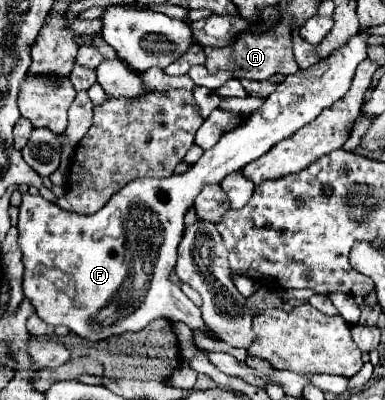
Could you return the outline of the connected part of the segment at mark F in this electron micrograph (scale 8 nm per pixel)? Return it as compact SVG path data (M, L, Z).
M358 33L358 35L354 35L342 49L334 49L334 53L330 53L330 55L328 55L326 59L322 59L320 63L316 63L316 65L312 65L312 67L308 67L308 69L302 69L302 71L298 71L298 73L294 73L294 75L288 75L288 77L278 85L278 89L276 89L272 95L266 97L264 105L262 105L256 113L248 115L248 119L246 119L242 125L238 125L236 129L232 129L232 131L228 131L226 135L222 135L220 141L218 141L212 149L204 151L204 155L198 159L198 163L194 163L184 175L172 175L172 177L168 177L168 179L134 179L134 181L130 181L128 185L124 185L124 187L122 187L98 213L94 213L94 215L78 215L78 213L74 215L74 213L66 213L64 209L58 209L58 205L46 201L46 199L40 197L40 195L30 195L30 193L22 195L20 219L18 219L18 225L16 225L16 227L18 227L18 247L20 247L20 251L22 251L22 263L24 263L24 285L22 285L22 287L24 287L24 297L34 305L36 315L38 315L44 323L48 323L48 325L64 325L64 327L68 327L72 333L76 333L78 337L84 337L84 339L88 339L88 341L102 341L102 339L108 339L108 337L112 337L112 335L120 335L120 333L128 333L128 331L142 331L150 321L154 321L154 319L158 319L158 317L166 317L168 321L182 321L182 323L186 323L192 331L200 331L202 335L218 341L220 337L218 337L214 331L210 331L210 329L206 327L206 323L202 321L200 309L182 293L180 285L176 285L176 283L172 283L172 281L168 279L170 271L172 271L174 265L176 265L178 241L182 239L182 233L184 233L184 213L188 211L190 205L194 205L194 197L196 197L196 193L202 191L204 185L208 185L208 183L220 183L226 175L242 169L242 167L248 165L250 161L256 161L258 157L262 157L264 153L268 153L268 149L272 149L278 141L294 135L300 127L304 127L304 125L308 125L310 121L314 121L326 107L330 107L330 105L336 103L340 97L344 97L344 93L350 89L350 81L352 81L352 77L354 77L354 71L356 71L358 63L368 57L368 53L366 53L366 39L368 39L366 33Z

